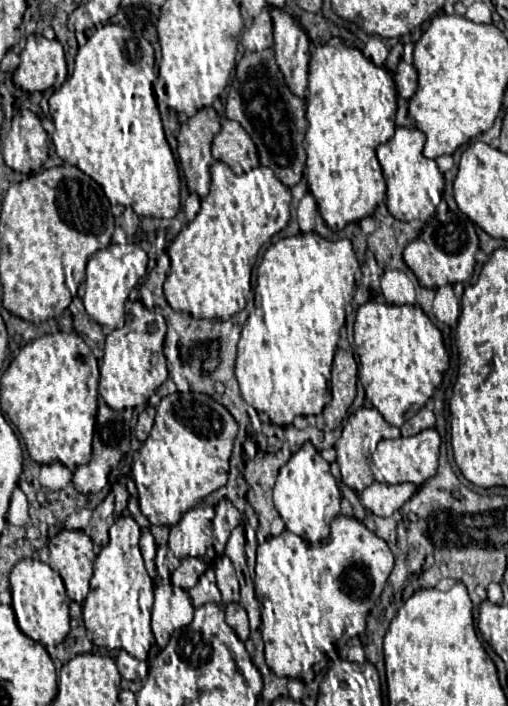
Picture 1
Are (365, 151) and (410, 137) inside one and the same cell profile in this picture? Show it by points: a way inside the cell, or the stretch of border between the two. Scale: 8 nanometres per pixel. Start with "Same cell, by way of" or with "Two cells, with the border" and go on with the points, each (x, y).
Two cells, with the border (385, 202), (387, 187), (379, 159), (376, 155), (376, 149), (379, 144), (384, 144), (395, 135), (396, 127)

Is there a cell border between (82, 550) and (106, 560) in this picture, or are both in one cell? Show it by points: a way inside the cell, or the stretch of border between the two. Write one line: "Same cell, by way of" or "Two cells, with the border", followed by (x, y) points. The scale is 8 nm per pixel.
Two cells, with the border (82, 605), (82, 603), (85, 601), (85, 598), (87, 598), (90, 592), (90, 579), (93, 577), (94, 561), (96, 558), (97, 550)

